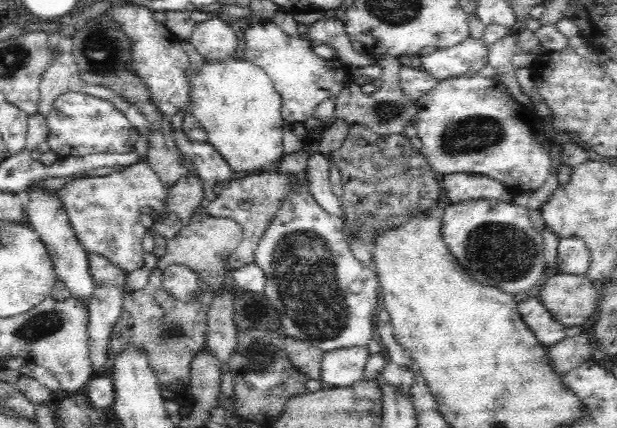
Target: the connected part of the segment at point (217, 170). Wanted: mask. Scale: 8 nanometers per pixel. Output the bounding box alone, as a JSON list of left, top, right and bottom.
[174,128,232,200]

